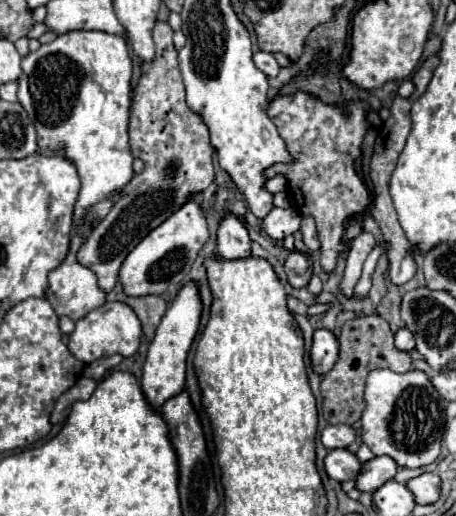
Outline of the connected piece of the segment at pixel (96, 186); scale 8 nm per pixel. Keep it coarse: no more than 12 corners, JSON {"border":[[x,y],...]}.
{"border":[[70,31],[22,59],[38,147],[74,219],[134,177],[126,39]]}

